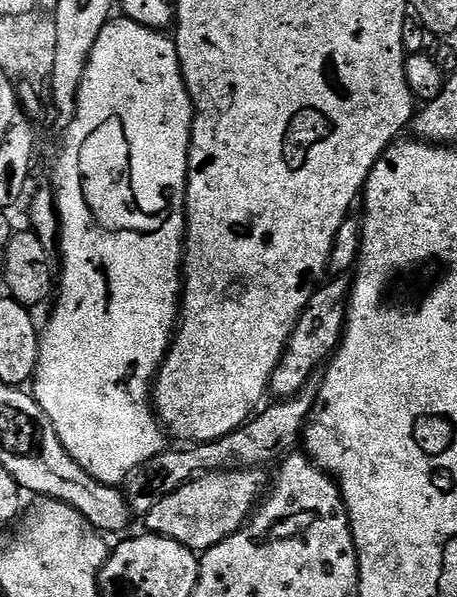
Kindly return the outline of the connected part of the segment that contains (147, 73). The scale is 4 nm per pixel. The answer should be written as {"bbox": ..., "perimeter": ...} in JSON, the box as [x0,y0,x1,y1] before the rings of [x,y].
{"bbox":[32,20,194,486],"perimeter":[[[111,20],[108,35],[96,39],[84,79],[78,92],[76,115],[70,126],[61,134],[62,150],[58,153],[58,166],[54,169],[52,184],[54,201],[58,204],[58,227],[60,230],[60,250],[62,249],[62,269],[60,265],[60,284],[56,289],[58,302],[50,313],[50,322],[41,330],[38,342],[38,366],[32,378],[32,395],[40,403],[44,415],[56,427],[64,451],[88,471],[100,483],[121,486],[126,476],[140,467],[162,450],[167,448],[167,430],[158,419],[152,404],[154,379],[159,367],[164,363],[170,342],[176,336],[182,304],[182,250],[186,243],[186,188],[190,170],[190,129],[194,126],[194,101],[186,90],[182,78],[182,68],[178,49],[165,32],[128,21]]]}

